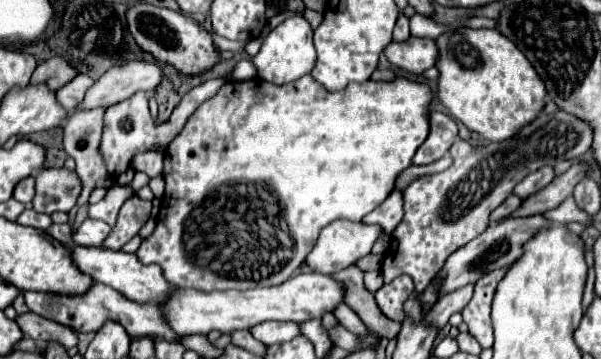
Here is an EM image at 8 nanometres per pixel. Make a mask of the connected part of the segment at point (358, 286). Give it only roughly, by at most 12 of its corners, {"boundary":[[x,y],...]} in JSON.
{"boundary":[[357,265],[335,277],[347,283],[347,305],[371,331],[387,339],[397,323],[381,313]]}

